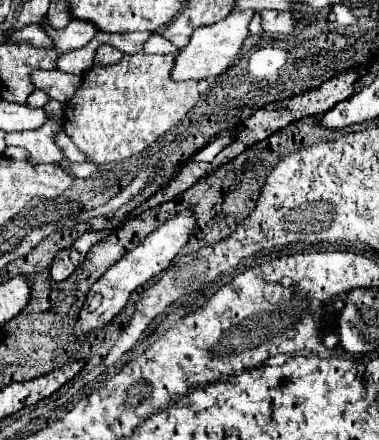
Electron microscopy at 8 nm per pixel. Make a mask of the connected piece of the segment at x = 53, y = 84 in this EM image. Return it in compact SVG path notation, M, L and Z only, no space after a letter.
M61 70L55 72L33 72L33 84L35 88L41 88L43 92L47 92L53 100L65 104L75 90L81 86L81 76L75 74L67 74Z

